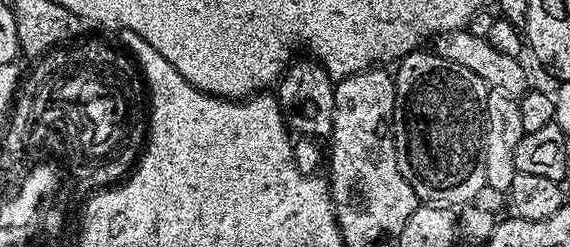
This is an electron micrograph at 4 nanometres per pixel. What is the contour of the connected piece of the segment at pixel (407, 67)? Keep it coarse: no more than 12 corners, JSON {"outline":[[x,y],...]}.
{"outline":[[435,50],[394,71],[398,169],[424,205],[484,182],[489,86]]}

